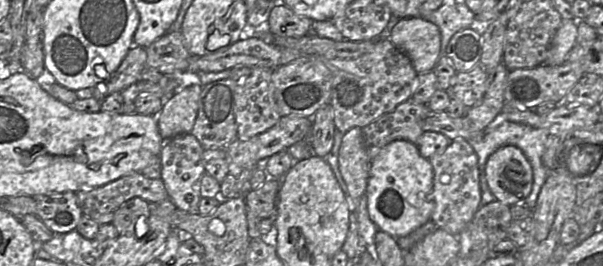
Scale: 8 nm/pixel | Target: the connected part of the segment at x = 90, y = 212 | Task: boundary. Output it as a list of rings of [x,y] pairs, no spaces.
[[[131,172],[102,186],[78,191],[76,194],[83,215],[99,225],[112,223],[115,211],[133,197],[140,197],[149,203],[169,198],[161,178],[151,179],[141,172]]]

